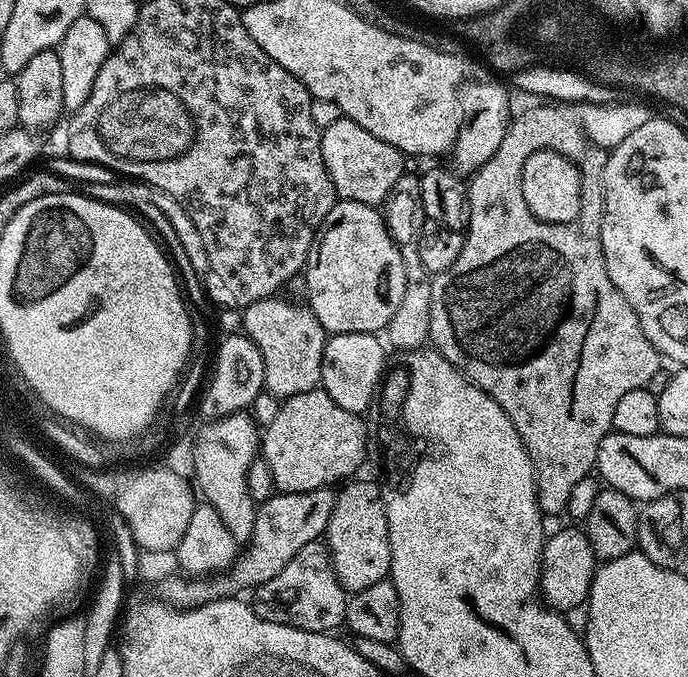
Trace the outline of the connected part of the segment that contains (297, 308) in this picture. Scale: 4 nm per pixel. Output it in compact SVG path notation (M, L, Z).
M267 296L243 309L242 332L252 339L262 354L266 391L287 398L314 390L319 385L326 333L311 308L288 298L280 299Z

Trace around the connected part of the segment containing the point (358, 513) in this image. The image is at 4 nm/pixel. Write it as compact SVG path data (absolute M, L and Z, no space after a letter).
M349 479L336 492L334 510L330 514L326 533L334 574L344 591L349 594L366 590L366 586L374 586L374 582L385 579L392 570L388 519L386 506L382 502L380 485L375 479L360 479Z

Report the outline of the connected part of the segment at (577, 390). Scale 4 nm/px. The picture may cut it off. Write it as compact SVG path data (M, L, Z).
M541 106L527 110L521 116L511 117L506 138L502 138L502 146L498 146L496 153L477 172L471 173L466 184L468 218L462 254L454 258L454 266L431 277L430 290L431 347L441 352L470 383L477 384L483 392L490 394L490 398L494 398L494 402L502 406L506 418L514 422L534 466L536 497L545 517L556 516L559 512L567 513L574 485L582 482L582 478L593 475L598 446L602 446L602 438L613 431L614 410L618 407L619 400L625 394L630 394L630 390L648 388L662 363L660 352L652 345L650 338L646 338L638 322L638 314L634 314L630 302L622 298L614 282L610 282L610 274L606 274L606 258L602 254L605 149L592 143L573 117L571 120L566 113L559 112L559 107L550 107L554 108Z

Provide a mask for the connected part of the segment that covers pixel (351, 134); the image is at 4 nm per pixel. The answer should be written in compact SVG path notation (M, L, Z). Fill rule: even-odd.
M336 118L333 124L325 123L320 141L324 165L334 182L339 199L373 206L383 205L390 190L394 190L394 182L405 175L404 153L390 146L390 142L382 142L382 138L374 138L370 130L362 130L358 122Z

